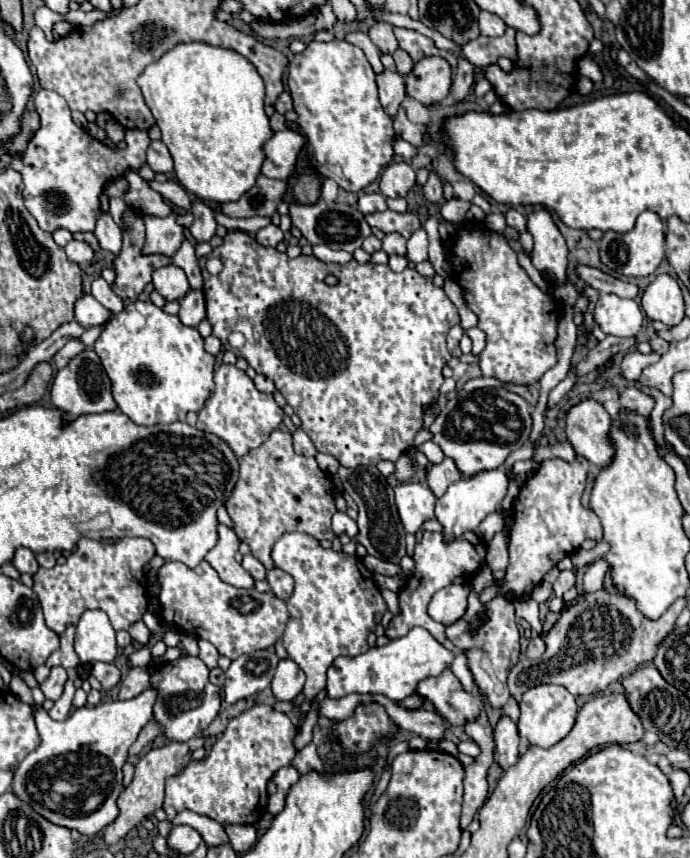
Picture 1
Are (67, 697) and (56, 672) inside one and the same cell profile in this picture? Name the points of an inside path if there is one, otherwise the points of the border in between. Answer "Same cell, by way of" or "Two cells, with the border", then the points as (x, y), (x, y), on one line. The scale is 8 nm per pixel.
Two cells, with the border (55, 702), (57, 701), (57, 699), (60, 699), (61, 695), (63, 694), (65, 683), (68, 680), (67, 670)

